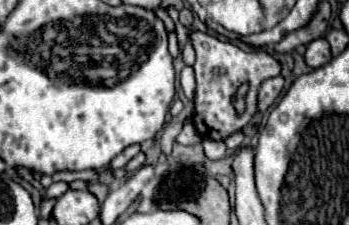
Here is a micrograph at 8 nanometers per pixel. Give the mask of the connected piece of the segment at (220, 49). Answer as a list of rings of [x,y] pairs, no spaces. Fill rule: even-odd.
[[[199,31],[191,35],[191,43],[197,51],[197,61],[193,65],[195,79],[197,79],[193,123],[199,131],[199,135],[203,135],[205,139],[223,141],[229,137],[229,133],[241,131],[249,123],[249,119],[253,117],[253,115],[239,115],[239,113],[235,113],[235,107],[233,107],[235,91],[239,89],[241,83],[249,83],[249,79],[245,75],[251,75],[251,71],[259,69],[259,85],[261,85],[261,81],[265,81],[269,77],[277,77],[281,73],[281,65],[265,51],[247,53],[233,43],[219,41],[217,37],[211,37],[211,35],[199,33]],[[215,69],[219,71],[217,77],[213,75]]]

